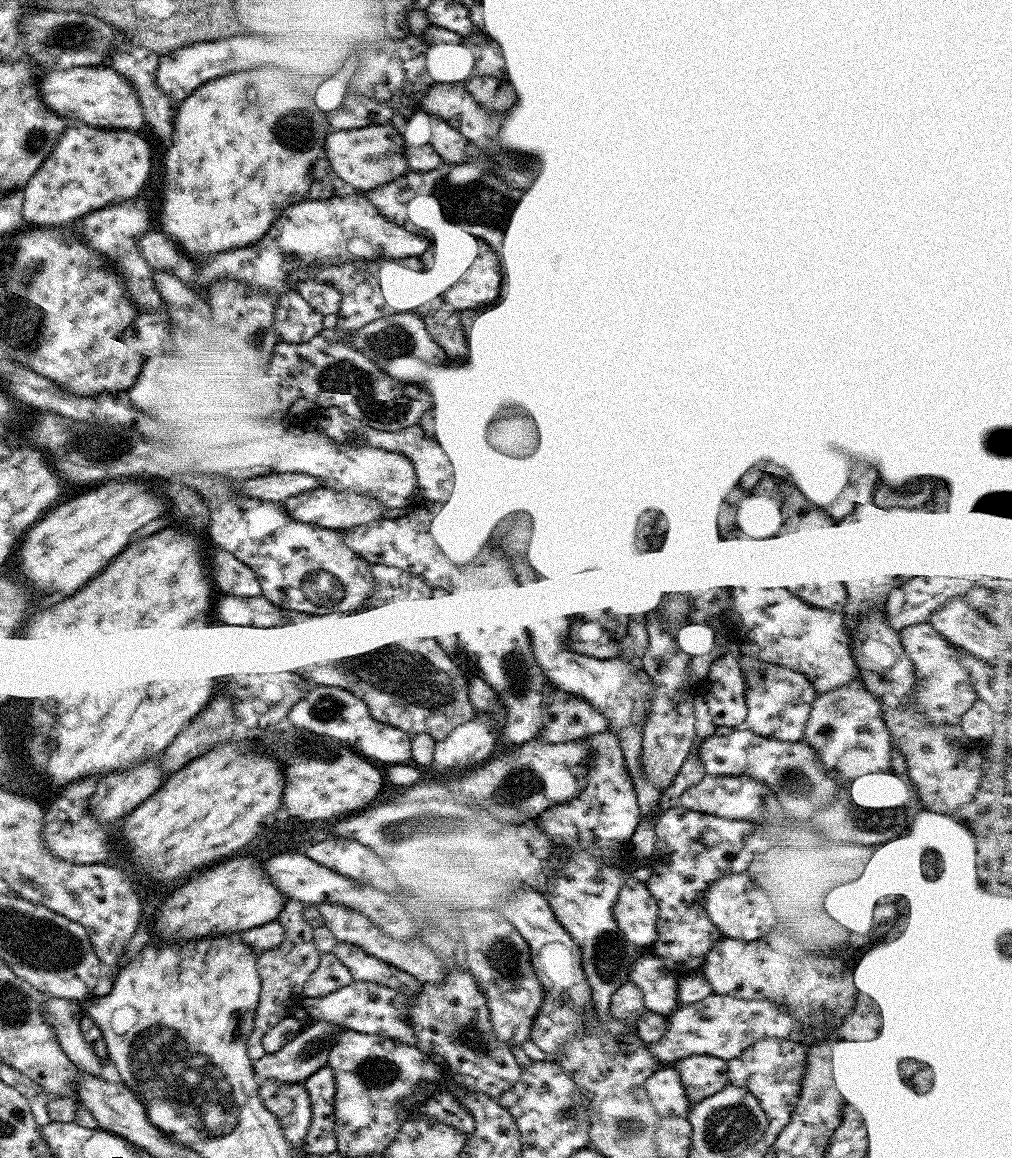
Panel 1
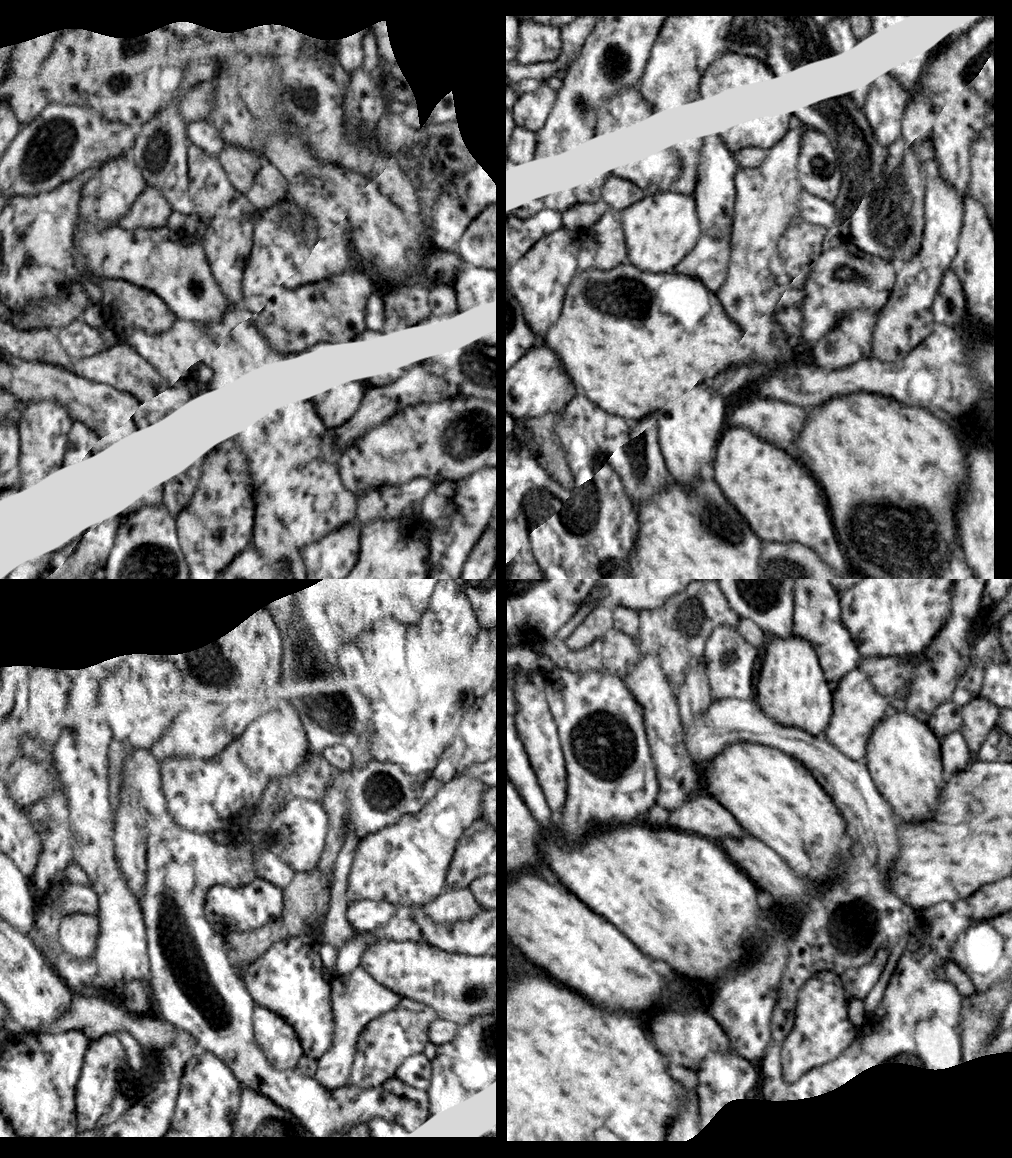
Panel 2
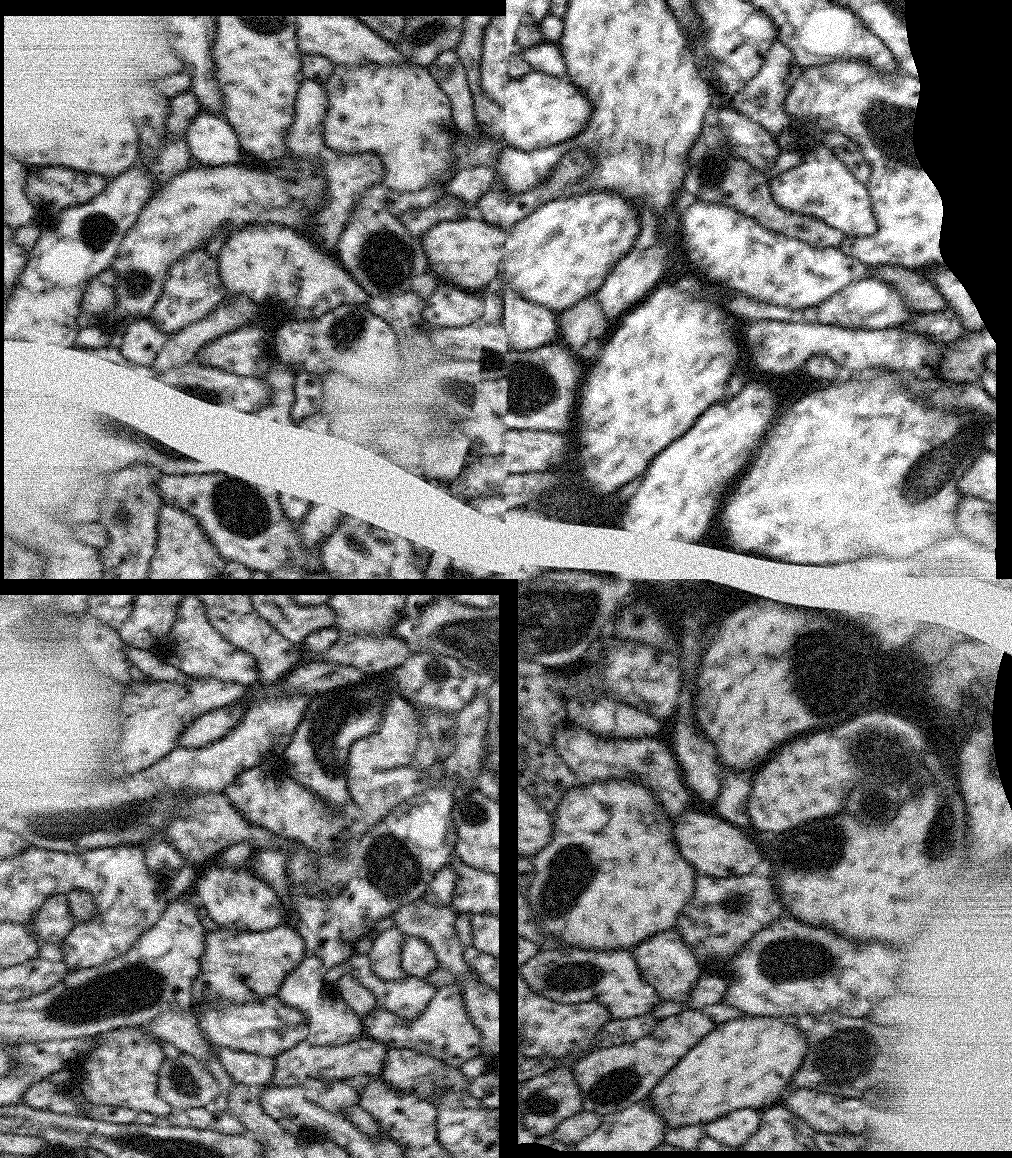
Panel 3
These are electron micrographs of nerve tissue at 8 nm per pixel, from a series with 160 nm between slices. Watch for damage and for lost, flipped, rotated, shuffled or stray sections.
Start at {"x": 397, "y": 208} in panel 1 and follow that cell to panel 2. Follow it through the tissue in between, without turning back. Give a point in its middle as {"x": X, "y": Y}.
{"x": 693, "y": 33}

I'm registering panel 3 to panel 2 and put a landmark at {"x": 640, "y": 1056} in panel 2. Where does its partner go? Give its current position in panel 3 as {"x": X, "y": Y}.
{"x": 849, "y": 384}

